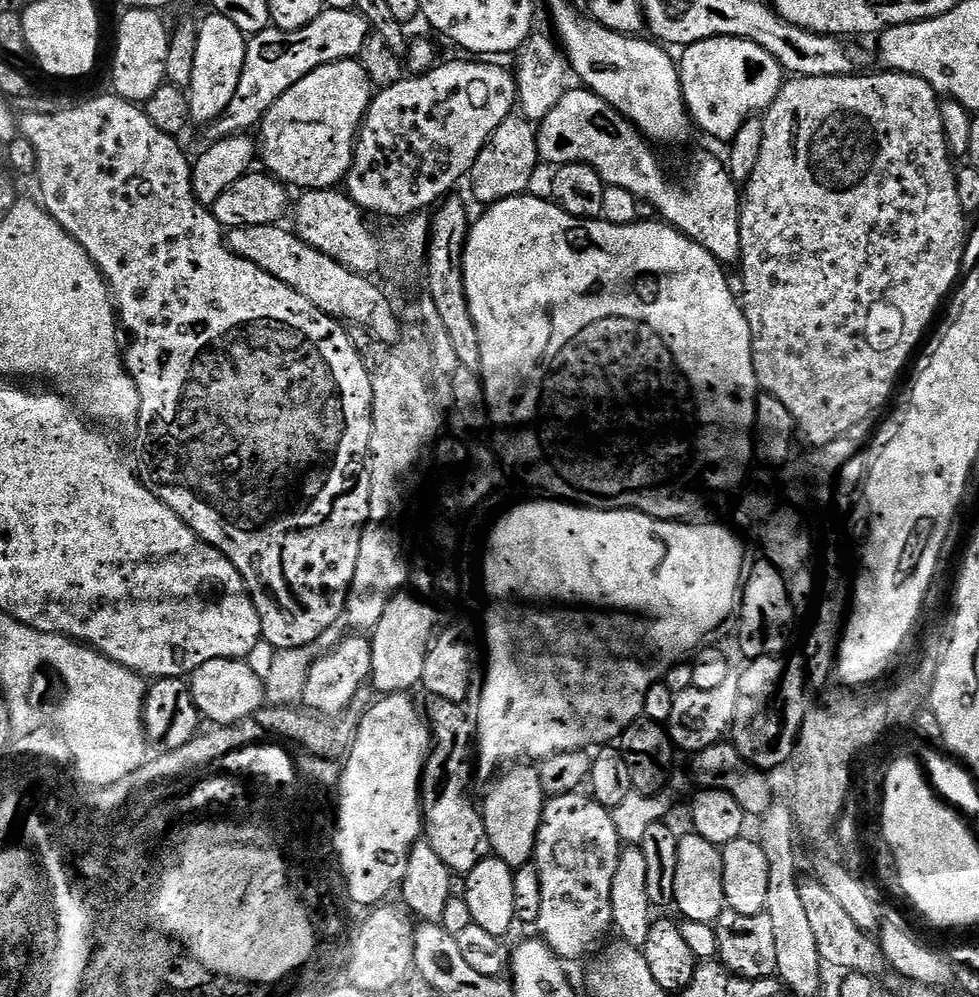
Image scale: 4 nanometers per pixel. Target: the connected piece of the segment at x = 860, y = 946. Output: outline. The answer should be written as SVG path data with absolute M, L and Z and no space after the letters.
M809 878L801 883L801 904L806 912L806 919L814 933L814 942L818 942L818 954L825 965L832 968L841 968L841 973L857 972L873 978L879 978L886 972L883 956L880 955L879 943L869 933L864 932L855 925L846 915L846 910L830 895L830 890L822 886L820 881Z

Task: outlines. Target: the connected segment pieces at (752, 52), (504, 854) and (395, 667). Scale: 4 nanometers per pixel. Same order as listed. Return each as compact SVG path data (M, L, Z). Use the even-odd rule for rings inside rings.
M719 36L689 44L681 52L680 89L689 117L697 129L716 140L732 141L746 121L770 107L786 83L780 63L749 40Z
M512 772L496 780L484 796L484 837L488 839L491 855L500 860L508 869L519 870L533 863L532 854L536 849L536 831L546 807L545 797L535 779Z
M397 594L386 606L378 626L370 633L372 645L371 687L377 688L380 694L408 694L411 688L419 685L422 678L422 666L426 662L428 645L434 639L432 632L431 603L425 602L419 595L404 596Z

